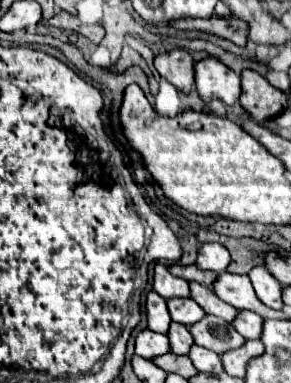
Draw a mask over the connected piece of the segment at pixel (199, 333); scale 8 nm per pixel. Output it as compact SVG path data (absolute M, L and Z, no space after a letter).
M206 314L204 320L188 326L188 330L192 332L194 344L214 350L218 354L244 344L244 338L232 328L232 324L226 320L220 320L216 316Z

